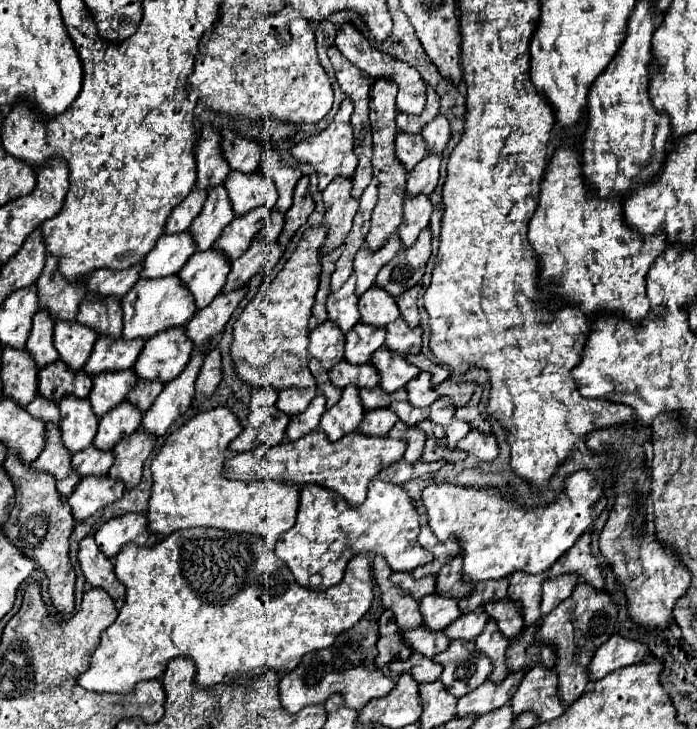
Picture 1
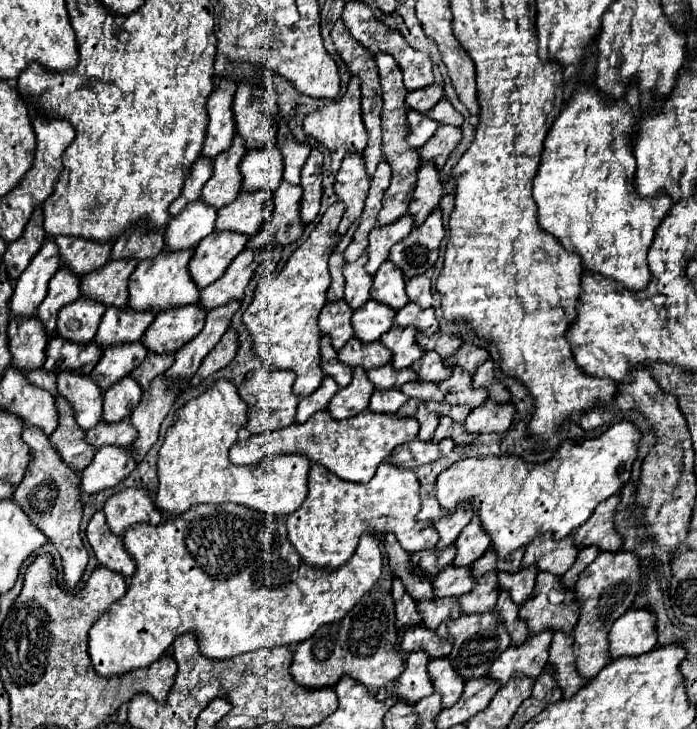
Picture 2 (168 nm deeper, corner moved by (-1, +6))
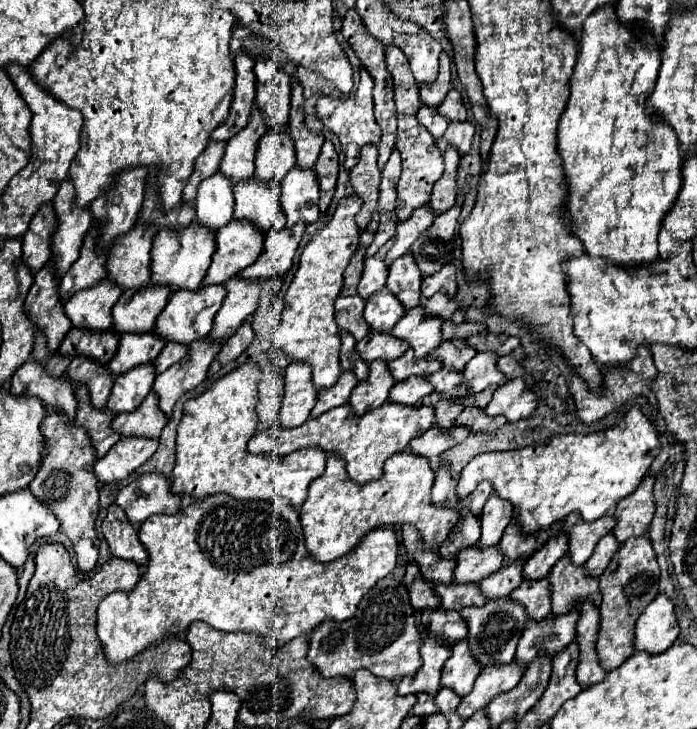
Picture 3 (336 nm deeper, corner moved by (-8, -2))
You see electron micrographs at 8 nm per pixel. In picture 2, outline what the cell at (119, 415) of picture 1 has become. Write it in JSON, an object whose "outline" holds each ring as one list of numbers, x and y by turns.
{"outline":[[131,377,109,387,103,395,103,423,119,423,127,419,133,413,133,407,141,401,141,395,141,387]]}

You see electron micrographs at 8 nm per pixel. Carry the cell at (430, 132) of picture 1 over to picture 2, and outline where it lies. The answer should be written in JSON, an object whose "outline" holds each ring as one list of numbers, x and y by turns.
{"outline":[[443,97,435,107,433,107,433,111,429,111,427,113,429,117,433,117,439,125,453,125,453,127,461,127,461,123,463,123,463,117,461,117,461,113,457,113,455,109,453,109,453,105]]}

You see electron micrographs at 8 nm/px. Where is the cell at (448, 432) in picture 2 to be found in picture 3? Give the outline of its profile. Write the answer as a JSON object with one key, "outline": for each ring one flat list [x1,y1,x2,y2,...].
{"outline":[[470,405,458,415,456,425,466,425,466,427,470,427,470,431,482,431,482,427,484,429,498,429,500,425,504,425,504,419,500,419,500,417,492,419,490,415,484,415,484,409]]}

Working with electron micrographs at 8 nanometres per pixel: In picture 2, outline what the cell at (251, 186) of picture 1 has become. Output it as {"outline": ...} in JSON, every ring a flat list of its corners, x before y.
{"outline":[[267,145,259,151,249,151,241,165,243,191,277,191,281,185,281,153,277,145]]}

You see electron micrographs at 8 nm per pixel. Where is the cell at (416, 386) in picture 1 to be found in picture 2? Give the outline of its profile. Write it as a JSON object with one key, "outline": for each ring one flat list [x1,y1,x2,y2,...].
{"outline":[[427,351,419,361,411,365,411,369,419,375,419,381,423,383,441,383,449,379,453,373,453,369,447,367,445,361,435,351]]}

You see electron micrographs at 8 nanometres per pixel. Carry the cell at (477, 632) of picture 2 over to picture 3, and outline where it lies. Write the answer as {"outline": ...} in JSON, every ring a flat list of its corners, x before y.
{"outline":[[500,597,500,599,488,599,482,607,464,607,462,617,468,623,468,641,470,641,470,651,472,655,480,661,482,667,494,663,494,665,506,665,514,659,518,639,524,631,524,625,528,621,528,615,520,603,512,603,510,597]]}

